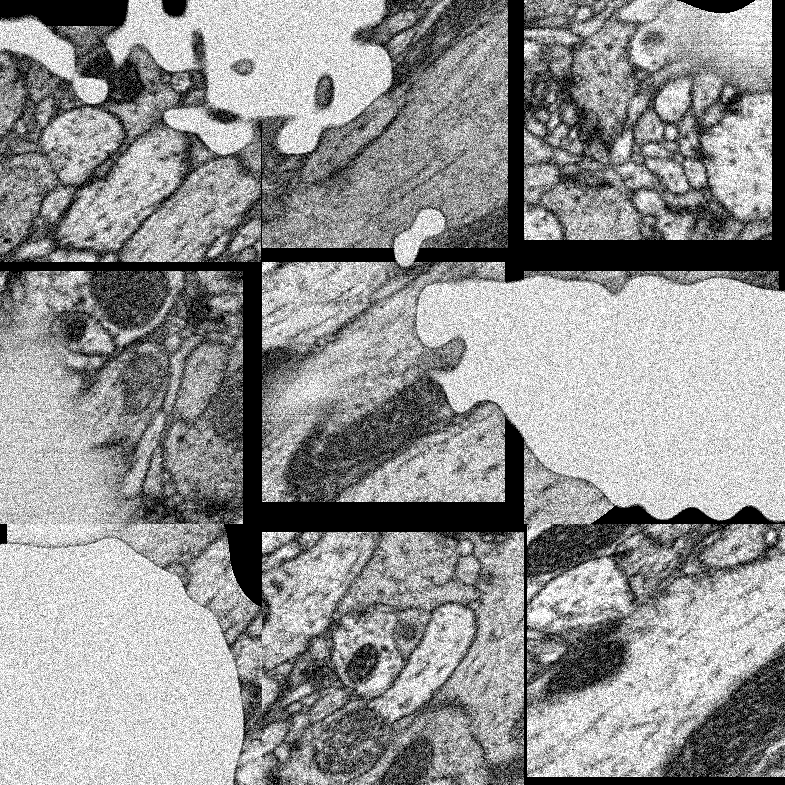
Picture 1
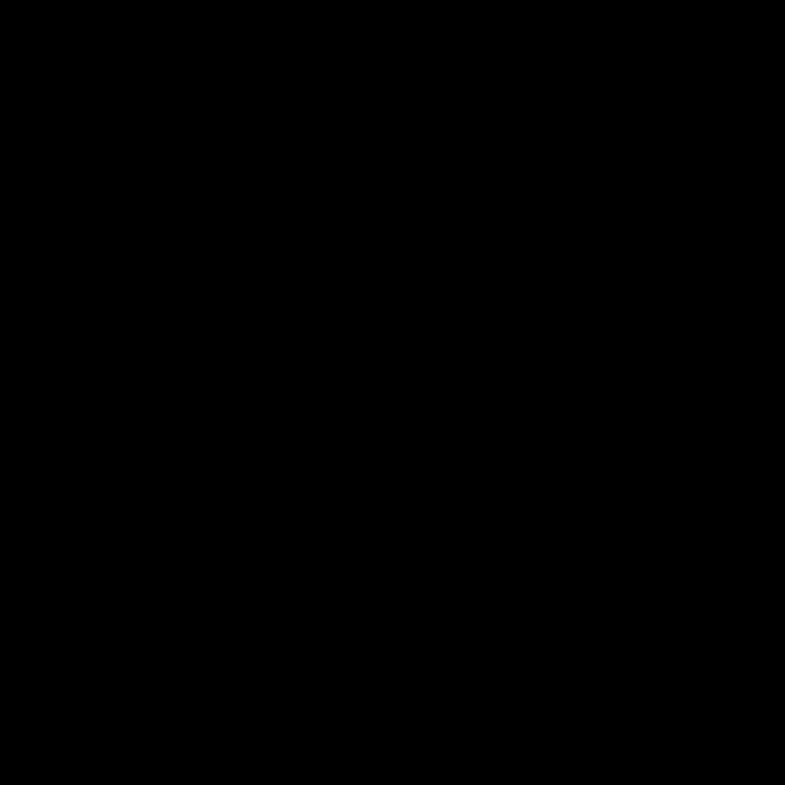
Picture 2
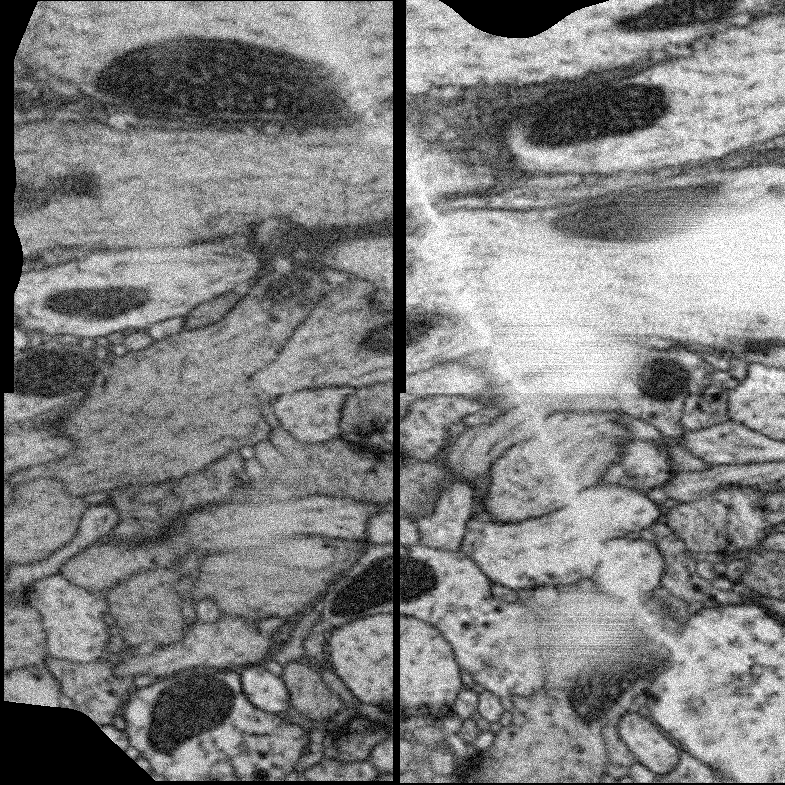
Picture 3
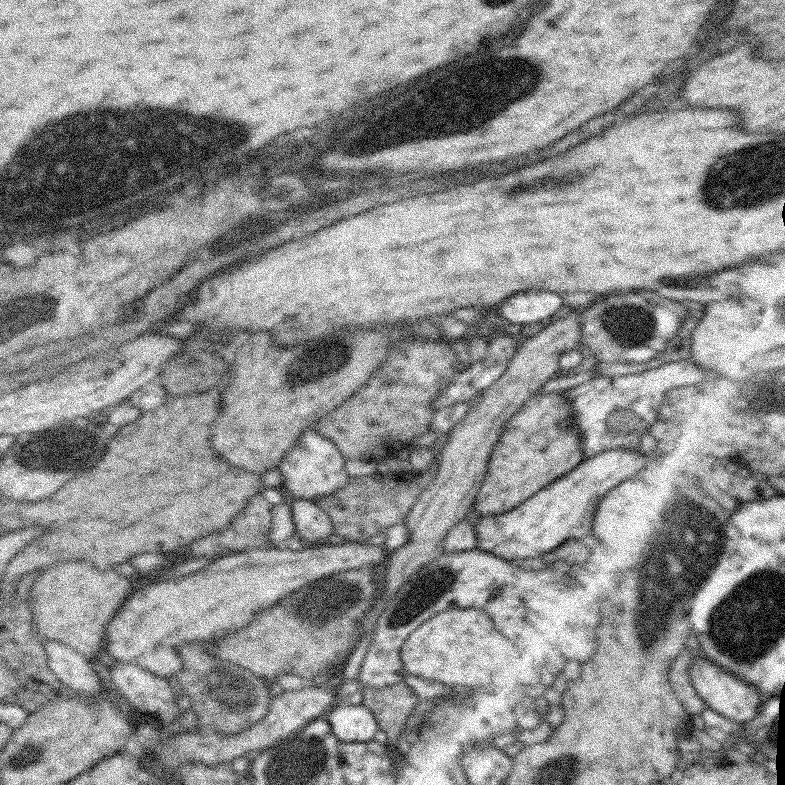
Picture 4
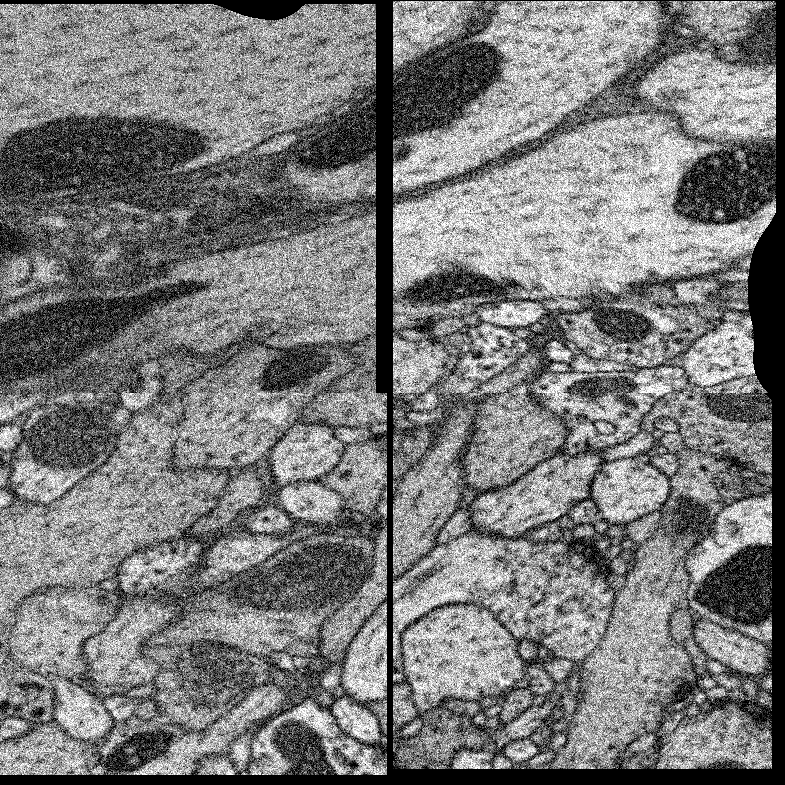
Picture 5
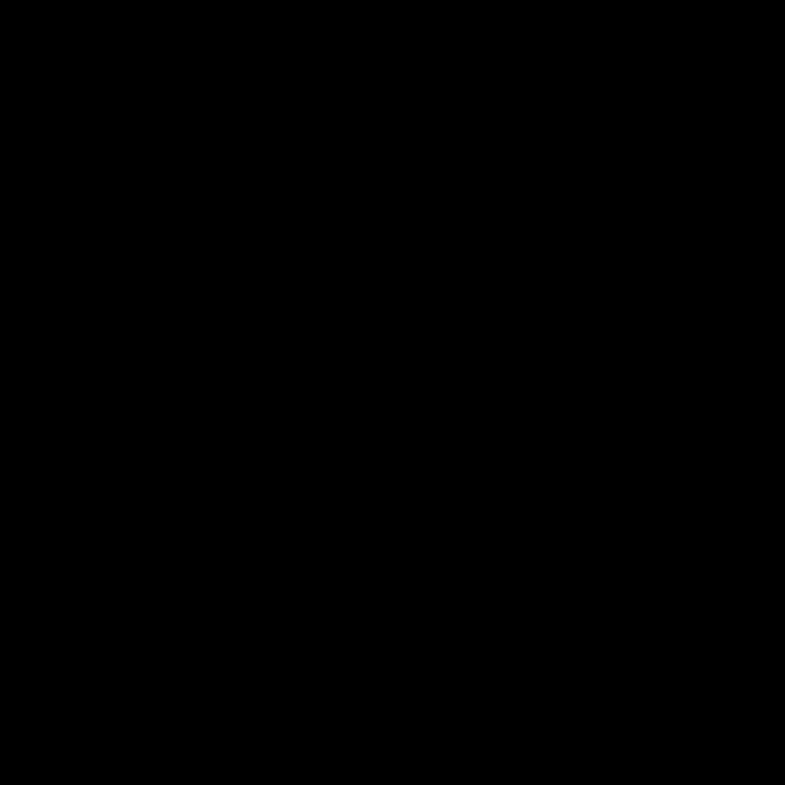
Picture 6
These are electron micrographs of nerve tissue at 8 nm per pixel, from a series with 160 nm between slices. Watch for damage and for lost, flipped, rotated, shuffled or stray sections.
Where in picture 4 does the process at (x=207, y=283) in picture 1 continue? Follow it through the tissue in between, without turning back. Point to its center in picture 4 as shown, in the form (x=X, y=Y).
(x=204, y=783)

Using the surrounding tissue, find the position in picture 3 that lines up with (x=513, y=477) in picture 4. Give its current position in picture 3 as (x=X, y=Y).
(x=509, y=498)

